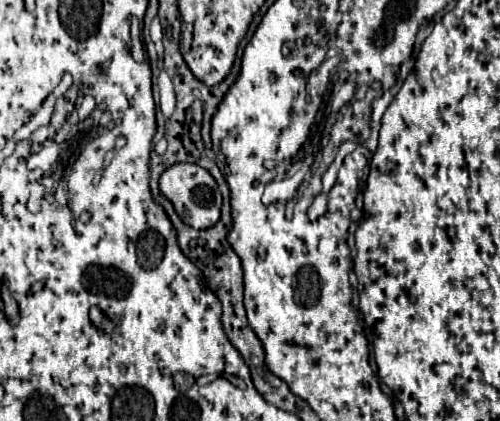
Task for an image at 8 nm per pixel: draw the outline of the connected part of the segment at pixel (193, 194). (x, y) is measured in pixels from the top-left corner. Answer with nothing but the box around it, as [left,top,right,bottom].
[159,164,223,230]

